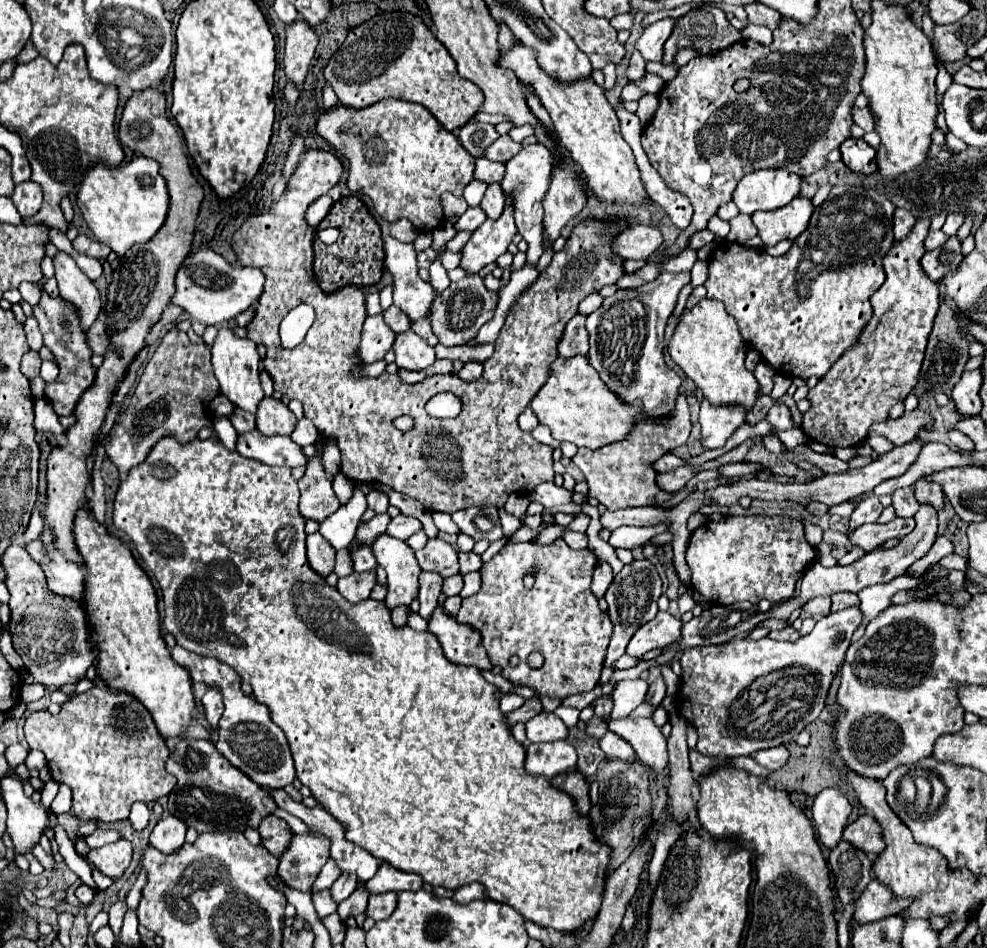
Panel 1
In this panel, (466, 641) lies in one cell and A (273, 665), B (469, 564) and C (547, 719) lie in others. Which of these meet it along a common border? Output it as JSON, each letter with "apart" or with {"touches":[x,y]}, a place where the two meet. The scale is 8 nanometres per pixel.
{"A":{"touches":[446,656]},"B":"apart","C":"apart"}

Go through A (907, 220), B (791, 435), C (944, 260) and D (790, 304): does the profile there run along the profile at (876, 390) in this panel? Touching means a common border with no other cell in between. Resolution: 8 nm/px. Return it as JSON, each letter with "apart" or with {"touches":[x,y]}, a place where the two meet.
{"A":{"touches":[909,233]},"B":{"touches":[804,432]},"C":{"touches":[924,270]},"D":{"touches":[872,311]}}

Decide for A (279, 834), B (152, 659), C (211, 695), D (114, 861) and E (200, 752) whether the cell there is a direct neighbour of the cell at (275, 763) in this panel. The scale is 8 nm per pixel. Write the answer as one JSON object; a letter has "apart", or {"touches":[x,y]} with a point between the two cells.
{"A":"apart","B":{"touches":[181,664]},"C":{"touches":[222,702]},"D":"apart","E":{"touches":[238,768]}}

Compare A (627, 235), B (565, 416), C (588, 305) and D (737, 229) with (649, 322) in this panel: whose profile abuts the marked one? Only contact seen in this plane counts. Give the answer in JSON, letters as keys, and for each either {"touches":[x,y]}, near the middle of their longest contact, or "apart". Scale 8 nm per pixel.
{"A":"apart","B":{"touches":[610,388]},"C":{"touches":[596,308]},"D":"apart"}

